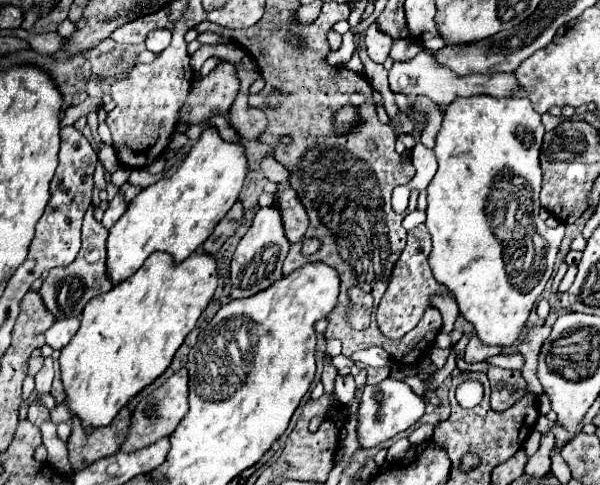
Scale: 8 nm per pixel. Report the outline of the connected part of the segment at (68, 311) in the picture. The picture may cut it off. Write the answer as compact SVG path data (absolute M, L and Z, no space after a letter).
M90 207L86 217L84 217L82 249L80 249L78 257L72 261L72 265L52 269L38 291L46 309L56 319L80 317L86 303L90 303L94 297L108 293L112 289L112 283L106 279L106 237L108 237L108 231L104 231L104 227L100 227L100 223L92 217L92 209L94 207Z

